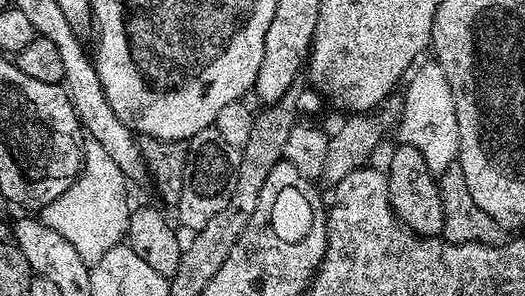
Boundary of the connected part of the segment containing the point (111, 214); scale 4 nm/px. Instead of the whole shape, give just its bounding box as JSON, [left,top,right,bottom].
[38,137,130,265]

